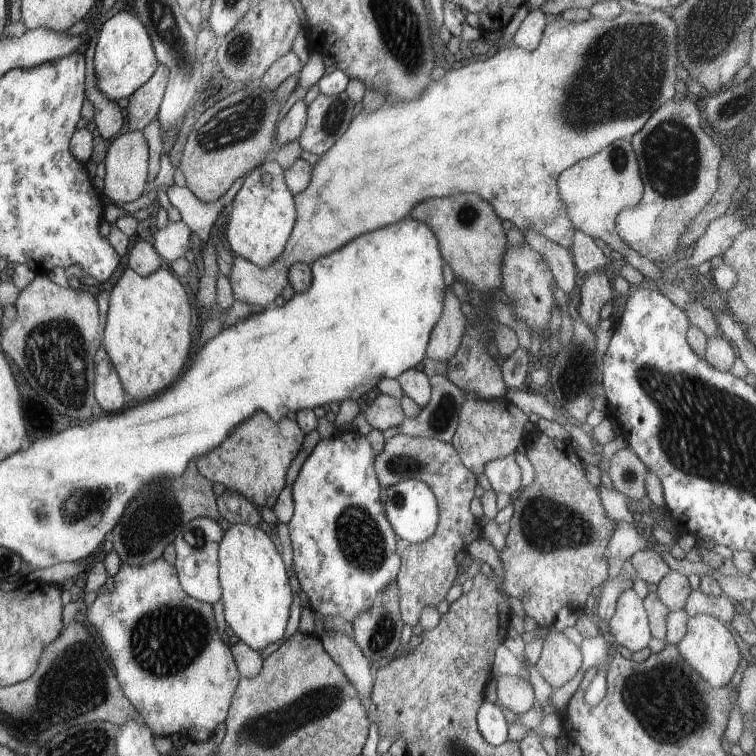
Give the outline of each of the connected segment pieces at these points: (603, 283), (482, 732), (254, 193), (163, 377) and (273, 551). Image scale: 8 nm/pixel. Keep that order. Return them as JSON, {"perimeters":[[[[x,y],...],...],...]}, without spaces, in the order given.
{"perimeters":[[[[600,270],[585,278],[585,282],[576,290],[579,295],[576,307],[579,318],[587,326],[595,326],[600,322],[599,311],[601,307],[616,295],[607,276]]],[[[483,700],[476,711],[476,726],[479,735],[489,744],[497,746],[507,741],[507,727],[501,708]]],[[[271,159],[247,172],[225,214],[225,238],[235,255],[267,268],[283,250],[295,221],[293,198],[285,187],[281,168]]],[[[129,267],[124,268],[110,292],[101,342],[113,363],[124,394],[129,394],[135,400],[145,400],[153,394],[161,393],[175,381],[191,348],[191,317],[194,313],[183,286],[170,270],[157,268],[147,276],[138,276]]],[[[232,522],[217,544],[217,570],[223,615],[234,636],[259,652],[279,640],[293,596],[285,566],[270,536],[245,522]]]]}

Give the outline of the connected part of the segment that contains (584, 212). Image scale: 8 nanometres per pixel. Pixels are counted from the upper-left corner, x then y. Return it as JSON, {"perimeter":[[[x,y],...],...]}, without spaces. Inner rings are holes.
{"perimeter":[[[616,139],[599,152],[577,160],[557,176],[556,186],[557,194],[565,206],[565,214],[575,231],[587,234],[591,239],[601,239],[615,256],[637,269],[643,277],[649,277],[653,282],[657,280],[657,267],[653,262],[623,244],[615,231],[615,216],[621,209],[634,207],[644,191],[638,162],[629,139]]]}

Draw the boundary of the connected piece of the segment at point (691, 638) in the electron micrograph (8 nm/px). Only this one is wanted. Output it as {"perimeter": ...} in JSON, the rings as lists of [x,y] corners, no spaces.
{"perimeter":[[[697,613],[688,617],[685,634],[676,647],[686,663],[712,687],[722,687],[729,684],[729,679],[738,668],[740,654],[731,632],[719,619],[711,615]]]}

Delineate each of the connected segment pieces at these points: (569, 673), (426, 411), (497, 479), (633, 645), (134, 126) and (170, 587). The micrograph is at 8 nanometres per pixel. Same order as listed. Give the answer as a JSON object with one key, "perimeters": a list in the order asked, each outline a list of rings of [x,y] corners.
{"perimeters":[[[[549,627],[534,666],[541,678],[555,690],[569,682],[579,670],[581,654],[578,645],[561,631]]],[[[440,374],[427,378],[432,387],[429,402],[413,418],[404,417],[397,426],[397,435],[407,438],[433,438],[450,443],[457,426],[464,392]]],[[[513,453],[485,462],[482,474],[495,493],[514,496],[521,489],[519,484],[521,474],[519,474],[519,466],[513,460]]],[[[625,589],[617,597],[613,616],[603,629],[611,634],[615,646],[625,647],[631,652],[647,646],[651,638],[647,613],[633,589]]],[[[158,62],[149,80],[128,96],[126,112],[129,131],[141,131],[147,122],[155,118],[168,78],[167,66]]],[[[162,557],[145,566],[120,563],[112,579],[113,589],[99,590],[95,600],[86,605],[86,618],[101,638],[123,694],[154,736],[175,733],[187,742],[209,740],[214,728],[226,721],[231,696],[240,680],[230,648],[217,633],[212,606],[189,598],[179,585],[174,566]]]]}

